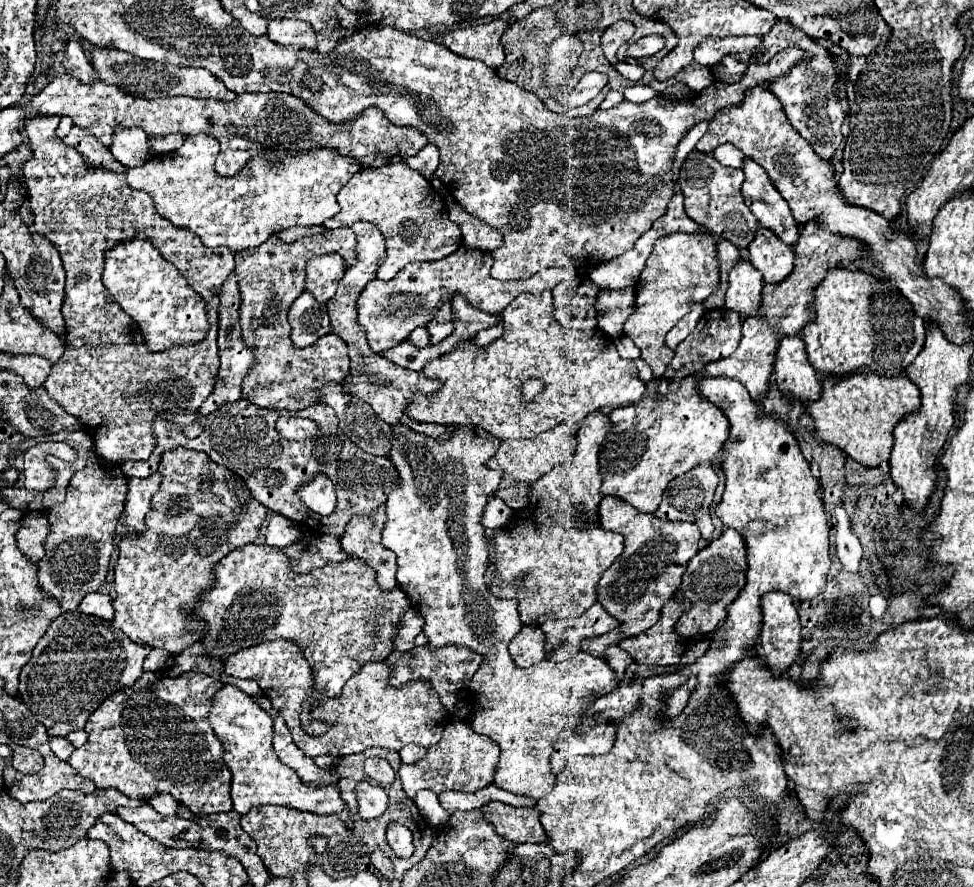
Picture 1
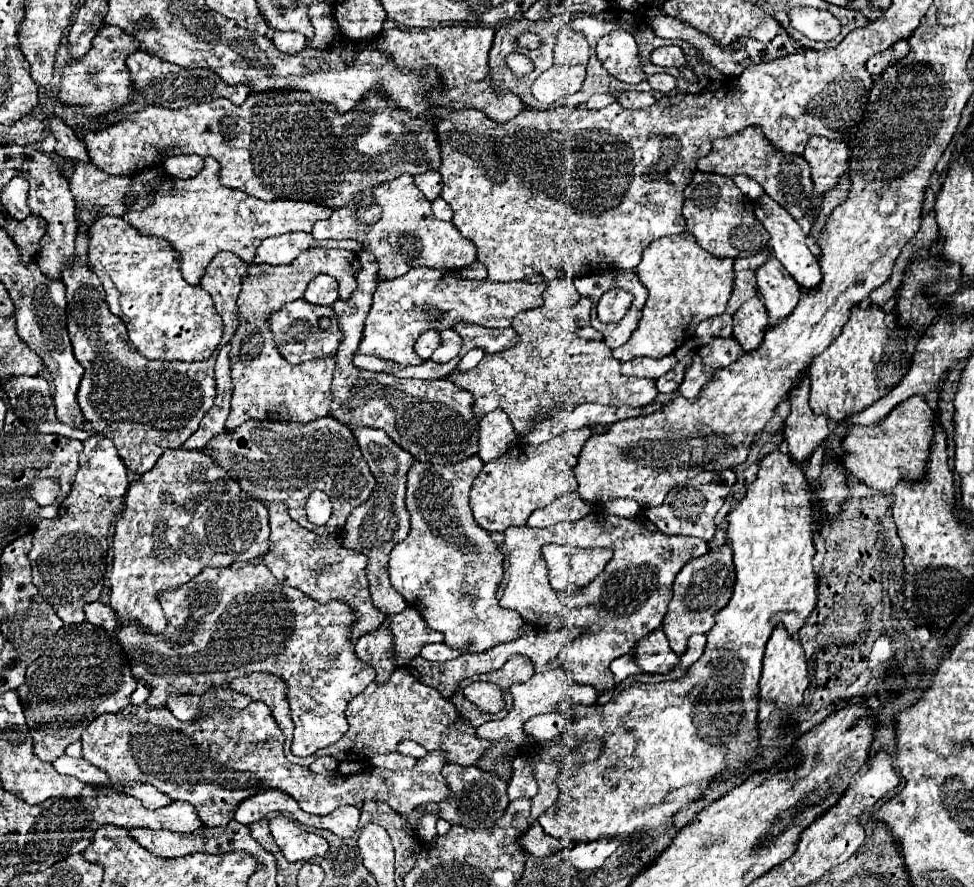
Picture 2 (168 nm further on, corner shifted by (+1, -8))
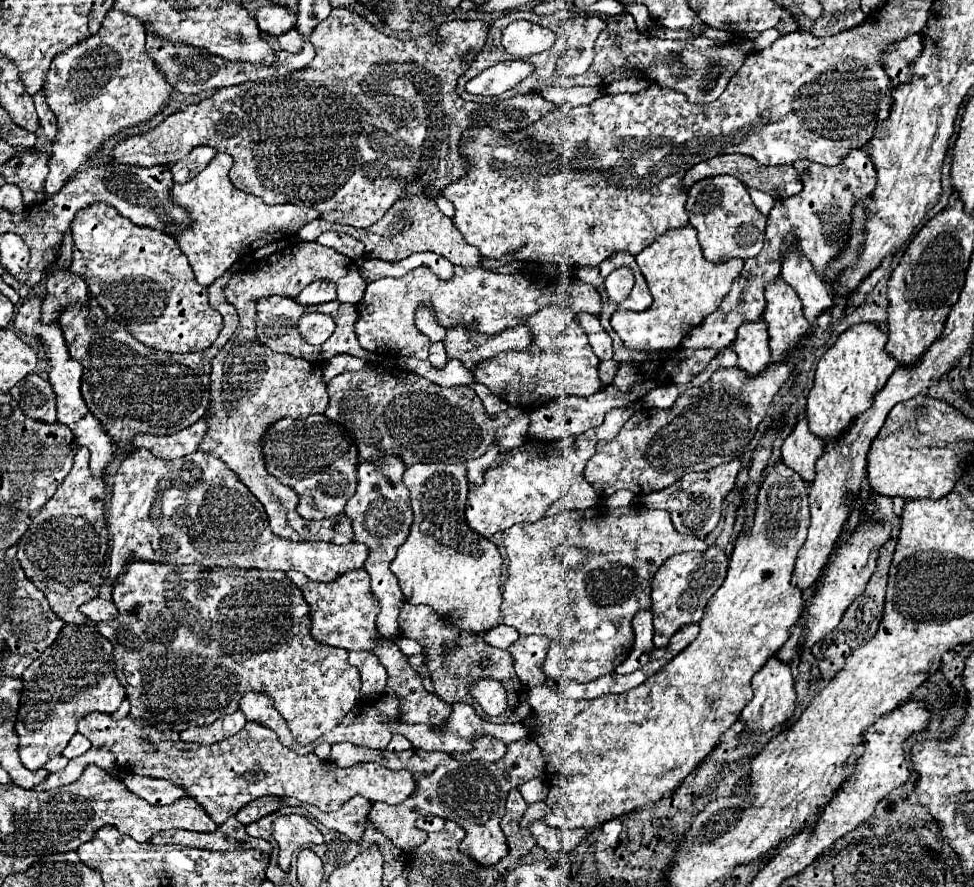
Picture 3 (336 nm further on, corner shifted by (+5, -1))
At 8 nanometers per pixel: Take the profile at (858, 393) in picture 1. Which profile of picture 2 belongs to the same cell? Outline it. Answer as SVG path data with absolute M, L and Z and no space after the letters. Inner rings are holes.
M913 396L897 404L881 420L881 424L849 424L851 428L847 436L841 440L841 446L845 450L841 464L855 478L879 492L891 492L901 478L907 482L919 480L925 474L925 460L929 454L929 444L933 440L933 420L935 410L929 406L925 396Z

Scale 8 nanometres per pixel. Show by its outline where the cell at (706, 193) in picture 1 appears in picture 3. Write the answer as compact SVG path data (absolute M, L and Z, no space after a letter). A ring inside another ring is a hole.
M717 175L695 183L687 193L687 213L689 223L697 229L699 245L705 259L729 261L735 257L749 259L759 255L763 247L767 217L757 211L747 187L739 179L729 175Z

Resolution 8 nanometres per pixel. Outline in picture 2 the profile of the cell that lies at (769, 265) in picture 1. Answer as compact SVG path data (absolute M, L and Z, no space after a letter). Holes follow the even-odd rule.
M771 254L767 262L757 268L755 278L771 322L789 316L789 312L797 306L799 300L799 284L789 272L785 272L783 264Z

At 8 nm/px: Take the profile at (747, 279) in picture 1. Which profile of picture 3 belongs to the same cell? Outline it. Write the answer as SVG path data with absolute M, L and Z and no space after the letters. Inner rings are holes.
M765 321L741 325L733 349L739 357L739 369L743 369L749 377L763 373L773 363Z

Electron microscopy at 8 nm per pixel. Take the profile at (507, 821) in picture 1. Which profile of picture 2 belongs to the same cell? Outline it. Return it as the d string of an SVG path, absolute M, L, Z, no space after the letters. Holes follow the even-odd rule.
M533 822L529 826L529 830L523 832L517 842L523 846L525 852L529 852L533 856L539 856L539 858L541 856L551 856L559 850L565 850L565 848L573 846L573 842L569 842L569 840L557 840L553 836L547 836L539 822Z

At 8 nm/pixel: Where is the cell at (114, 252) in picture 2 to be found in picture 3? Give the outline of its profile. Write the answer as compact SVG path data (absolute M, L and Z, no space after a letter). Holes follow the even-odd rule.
M107 203L77 211L71 221L73 261L69 271L85 279L99 307L151 349L167 353L203 351L217 339L223 317L209 305L207 289L195 281L179 243L155 229L133 225Z

